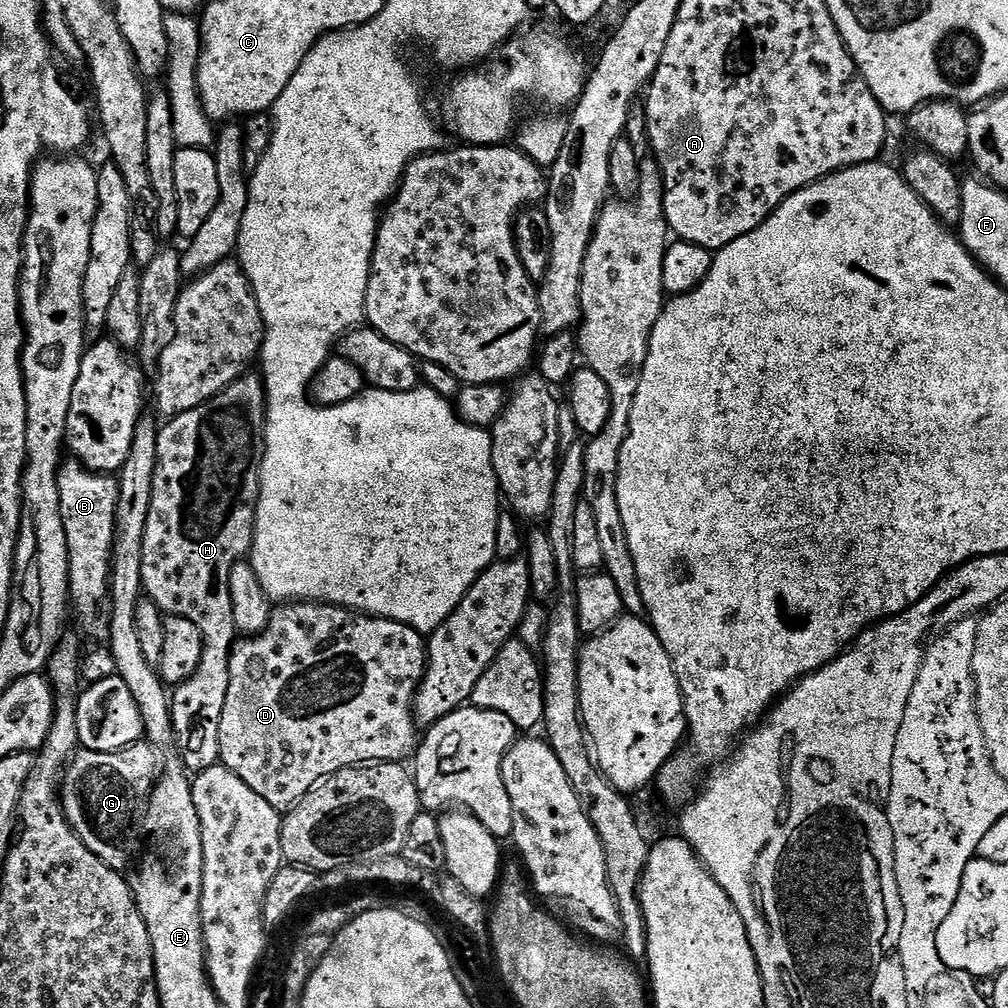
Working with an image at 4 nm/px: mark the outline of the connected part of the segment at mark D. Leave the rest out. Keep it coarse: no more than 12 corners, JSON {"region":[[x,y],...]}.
{"region":[[319,602],[237,639],[220,764],[287,810],[418,747],[425,637]]}

